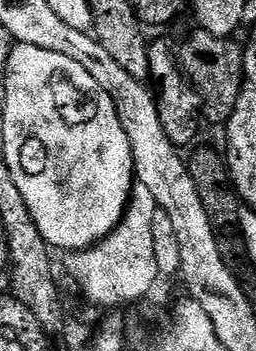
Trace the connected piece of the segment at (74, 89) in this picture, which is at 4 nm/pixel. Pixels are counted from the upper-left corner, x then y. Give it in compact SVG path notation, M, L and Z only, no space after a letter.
M47 49L16 52L17 63L37 63L37 67L45 71L45 83L37 83L37 87L41 87L41 103L45 103L48 131L53 131L53 139L57 139L57 143L52 143L47 151L57 158L65 179L61 185L57 185L49 175L37 176L36 184L20 178L19 189L30 217L40 228L41 235L50 248L62 247L62 252L65 253L83 251L113 234L129 207L135 186L135 160L129 134L121 122L121 114L117 112L116 98L106 90L97 76L85 68L85 64L79 61L69 63L71 57L61 59L63 53Z

